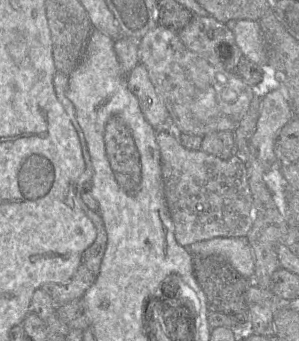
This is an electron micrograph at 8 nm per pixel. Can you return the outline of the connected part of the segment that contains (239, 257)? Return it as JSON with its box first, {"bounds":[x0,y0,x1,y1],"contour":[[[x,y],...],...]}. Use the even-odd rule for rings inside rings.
{"bounds":[187,237,255,282],"contour":[[[217,237],[193,243],[187,249],[192,255],[222,255],[240,275],[253,282],[255,258],[246,238]]]}

